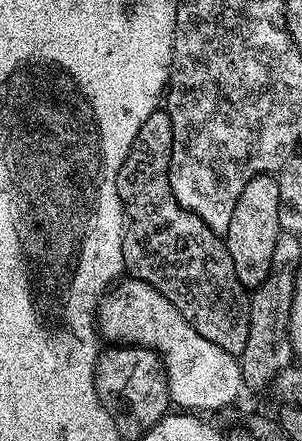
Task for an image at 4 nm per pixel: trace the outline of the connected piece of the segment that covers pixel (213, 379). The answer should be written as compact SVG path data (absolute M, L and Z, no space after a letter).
M124 277L108 288L96 307L96 329L101 340L112 345L148 347L164 360L164 376L168 379L168 398L177 408L188 413L220 411L228 407L242 392L240 360L218 349L214 341L206 341L146 281Z

